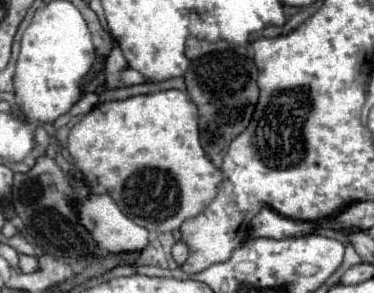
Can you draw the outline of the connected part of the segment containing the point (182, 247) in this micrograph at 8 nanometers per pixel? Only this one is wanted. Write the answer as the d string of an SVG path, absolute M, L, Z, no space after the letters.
M178 240L178 242L174 244L172 256L174 256L174 260L176 260L180 266L186 262L186 258L188 258L188 246L186 246L184 240Z

